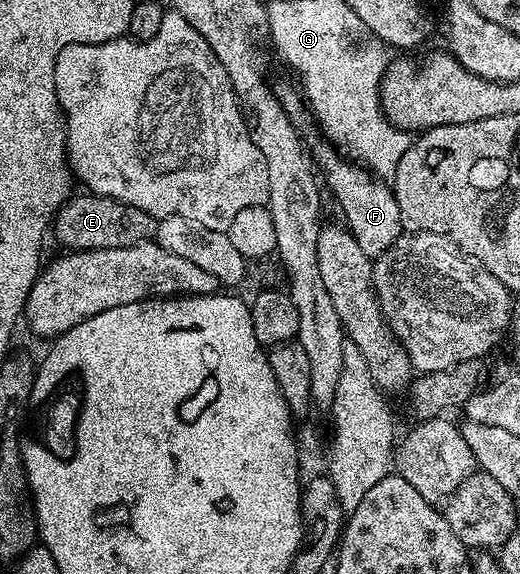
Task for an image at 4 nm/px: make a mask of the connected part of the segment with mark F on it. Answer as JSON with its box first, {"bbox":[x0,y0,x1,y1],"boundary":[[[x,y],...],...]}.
{"bbox":[314,141,401,261],"boundary":[[[320,141],[316,151],[314,147],[315,166],[322,172],[322,179],[326,187],[326,182],[328,182],[328,187],[332,190],[332,195],[336,198],[341,213],[344,214],[343,222],[354,237],[354,241],[358,241],[358,249],[362,249],[362,253],[366,253],[369,259],[375,261],[382,253],[386,253],[386,249],[390,249],[390,245],[394,245],[394,241],[398,241],[401,237],[398,201],[387,182],[373,177],[367,170],[361,169],[351,162],[343,163],[339,157],[341,158],[327,142]]]}

